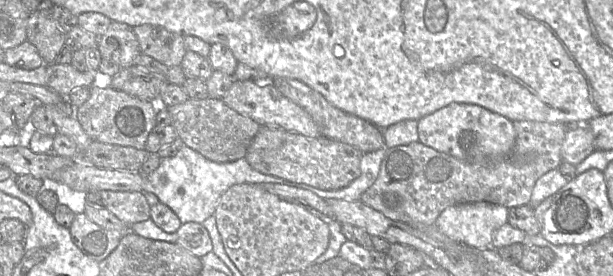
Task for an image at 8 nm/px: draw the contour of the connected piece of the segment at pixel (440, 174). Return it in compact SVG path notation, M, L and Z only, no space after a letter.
M530 120L513 121L516 141L512 150L494 162L466 162L437 151L420 141L386 149L376 181L361 196L365 205L386 217L413 225L434 225L441 212L457 204L486 201L513 208L530 203L536 181L545 173L559 167L561 149L567 130L566 123L550 123Z

